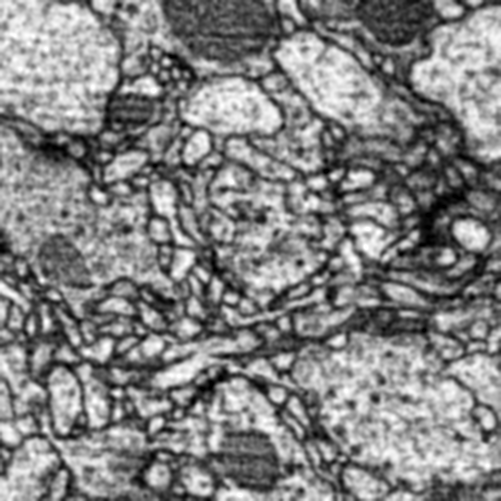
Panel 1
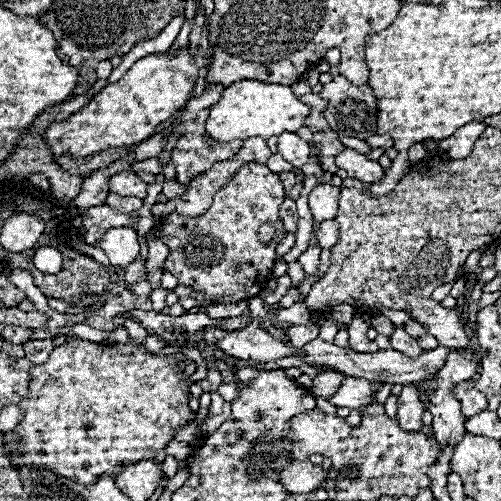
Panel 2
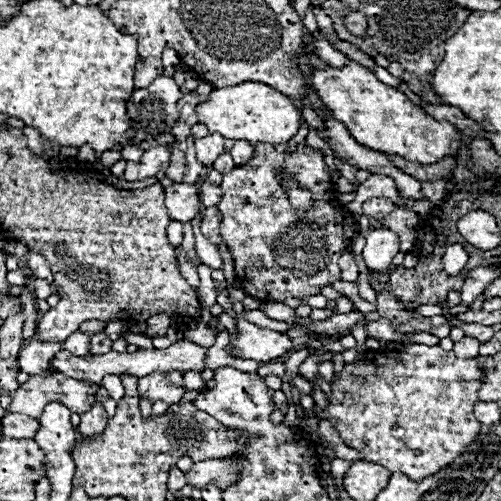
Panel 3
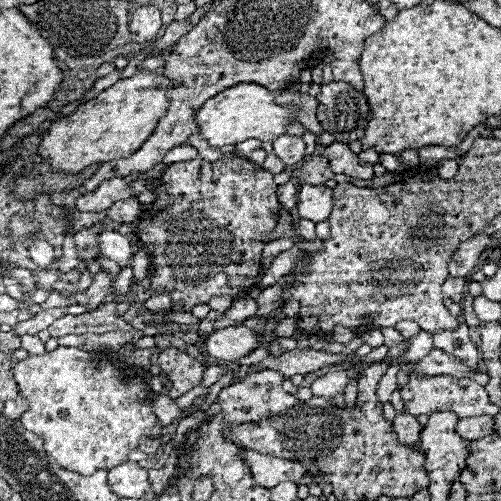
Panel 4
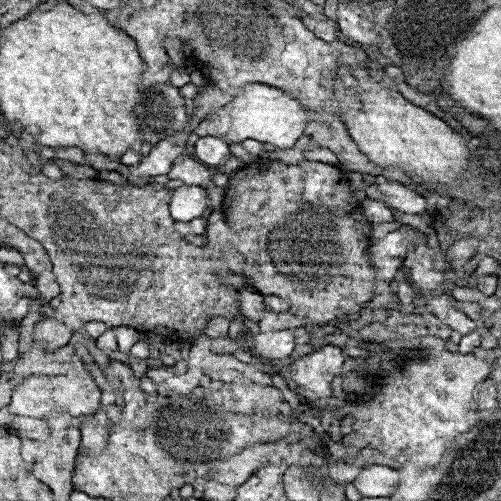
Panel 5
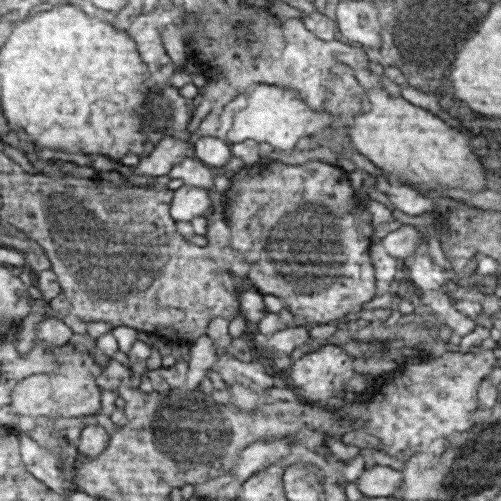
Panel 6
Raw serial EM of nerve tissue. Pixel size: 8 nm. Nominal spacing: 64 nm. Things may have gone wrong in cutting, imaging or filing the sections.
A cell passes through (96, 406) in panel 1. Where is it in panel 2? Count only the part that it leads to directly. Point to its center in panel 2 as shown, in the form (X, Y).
(409, 411)

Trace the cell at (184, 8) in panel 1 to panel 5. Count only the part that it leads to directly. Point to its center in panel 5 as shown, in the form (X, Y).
(228, 36)

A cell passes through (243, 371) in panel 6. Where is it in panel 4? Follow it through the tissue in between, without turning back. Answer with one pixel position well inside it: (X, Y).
(297, 363)

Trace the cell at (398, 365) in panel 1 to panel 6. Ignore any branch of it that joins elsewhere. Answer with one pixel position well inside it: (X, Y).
(413, 414)

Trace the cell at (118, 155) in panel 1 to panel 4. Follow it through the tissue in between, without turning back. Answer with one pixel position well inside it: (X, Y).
(341, 162)

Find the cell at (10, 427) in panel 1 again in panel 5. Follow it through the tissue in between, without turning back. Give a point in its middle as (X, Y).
(27, 428)

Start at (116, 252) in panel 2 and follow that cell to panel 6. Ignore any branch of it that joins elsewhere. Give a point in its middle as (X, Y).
(405, 243)

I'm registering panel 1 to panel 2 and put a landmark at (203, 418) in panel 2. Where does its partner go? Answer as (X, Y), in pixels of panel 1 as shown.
(307, 421)

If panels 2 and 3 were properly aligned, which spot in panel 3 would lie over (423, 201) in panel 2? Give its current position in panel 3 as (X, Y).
(77, 201)

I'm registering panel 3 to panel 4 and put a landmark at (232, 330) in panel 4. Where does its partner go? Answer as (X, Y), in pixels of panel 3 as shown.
(268, 330)

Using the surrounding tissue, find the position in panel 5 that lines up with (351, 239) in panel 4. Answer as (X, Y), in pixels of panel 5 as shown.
(149, 239)

